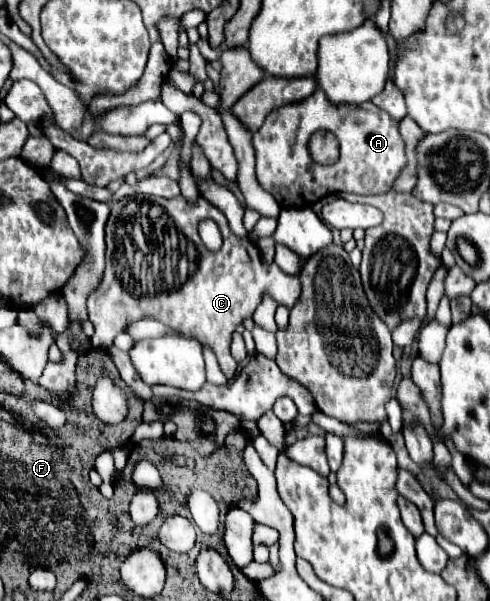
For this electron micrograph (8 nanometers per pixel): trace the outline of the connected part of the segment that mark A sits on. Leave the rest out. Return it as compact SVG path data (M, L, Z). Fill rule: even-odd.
M316 90L302 102L272 110L262 128L254 132L252 144L256 150L258 182L282 208L312 208L316 202L334 192L384 194L406 164L404 142L396 120L372 102L364 102L360 106L334 106L322 90ZM316 130L328 130L338 138L340 158L336 164L320 166L312 160L308 140Z

